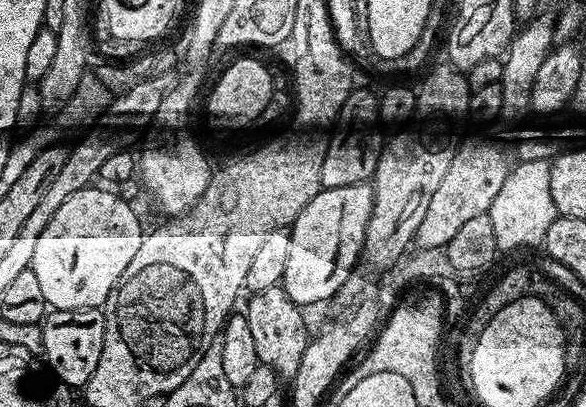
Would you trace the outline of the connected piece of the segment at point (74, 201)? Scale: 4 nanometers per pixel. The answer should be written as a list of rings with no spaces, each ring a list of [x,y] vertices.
[[[89,187],[70,195],[70,199],[66,199],[66,203],[54,211],[54,219],[50,219],[46,231],[42,231],[38,239],[38,247],[34,247],[31,268],[34,275],[38,275],[42,295],[52,309],[91,309],[103,306],[144,238],[145,226],[140,226],[139,215],[116,194],[119,192],[108,187],[96,188]]]

